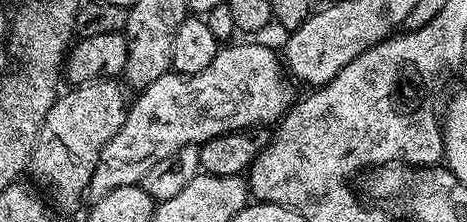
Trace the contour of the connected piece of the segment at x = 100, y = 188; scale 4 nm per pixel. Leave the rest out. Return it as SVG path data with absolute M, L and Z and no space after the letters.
M257 41L241 42L245 43L234 42L232 45L222 46L215 61L211 61L211 65L207 65L207 69L203 69L197 75L176 73L161 75L140 88L138 95L141 96L134 103L132 100L128 104L119 133L115 133L115 137L107 141L103 153L99 153L99 165L95 167L88 189L88 194L93 195L94 200L102 199L116 187L140 184L141 179L147 177L147 173L151 173L151 168L159 161L163 161L163 157L171 157L171 153L187 145L192 143L200 145L206 143L208 139L232 131L246 131L248 127L273 125L288 113L295 102L295 94L293 95L295 83L283 66L282 56L278 52L276 55L271 48L264 47L261 43L253 43Z

